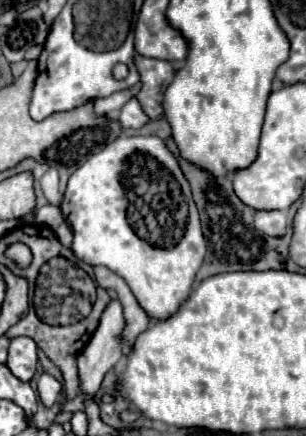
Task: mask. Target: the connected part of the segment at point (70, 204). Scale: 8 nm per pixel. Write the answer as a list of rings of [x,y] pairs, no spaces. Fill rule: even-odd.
[[[125,136],[107,144],[71,174],[61,202],[61,212],[75,234],[73,254],[91,266],[103,264],[123,276],[139,306],[155,322],[171,318],[189,298],[207,248],[189,184],[173,170],[179,170],[179,164],[163,140]],[[129,162],[133,192],[125,192],[121,182]]]

